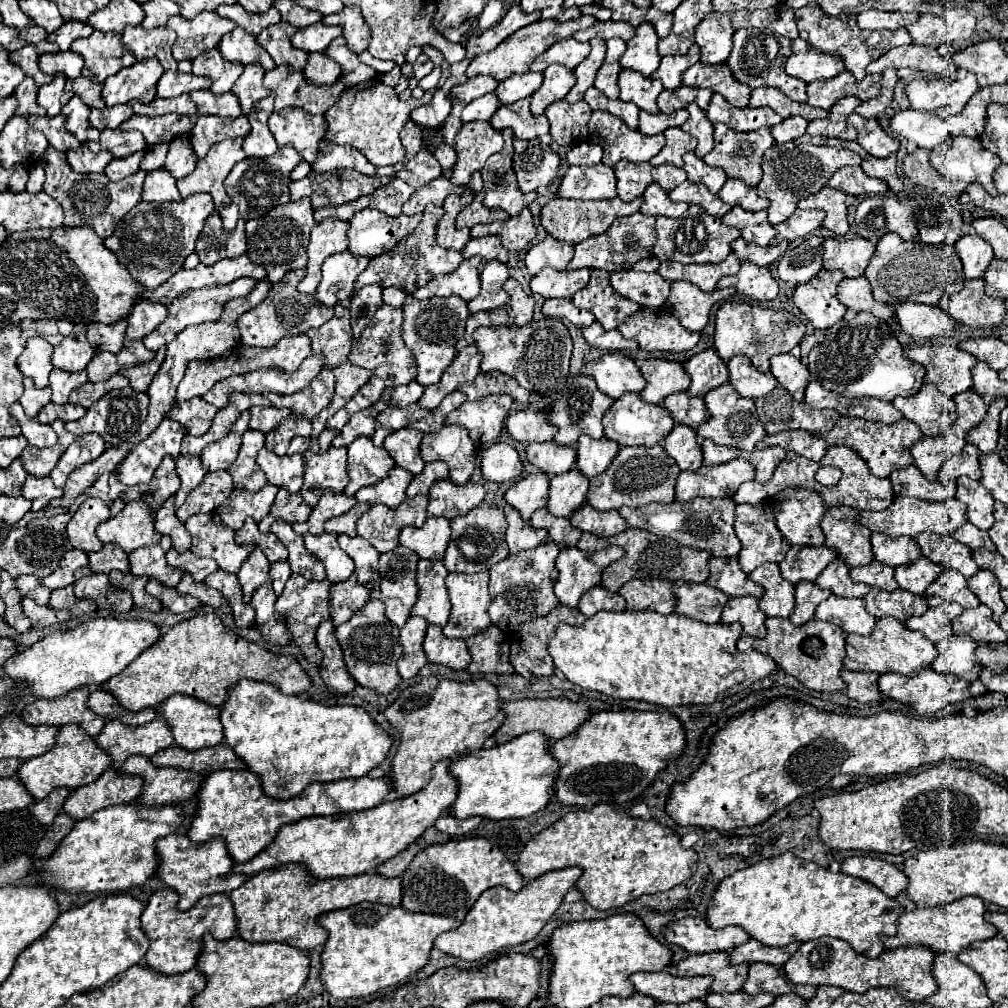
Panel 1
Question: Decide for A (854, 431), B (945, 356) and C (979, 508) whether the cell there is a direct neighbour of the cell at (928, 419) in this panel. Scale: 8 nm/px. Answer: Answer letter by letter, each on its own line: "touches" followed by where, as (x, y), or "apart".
A: touches (915, 424)
B: touches (939, 390)
C: apart

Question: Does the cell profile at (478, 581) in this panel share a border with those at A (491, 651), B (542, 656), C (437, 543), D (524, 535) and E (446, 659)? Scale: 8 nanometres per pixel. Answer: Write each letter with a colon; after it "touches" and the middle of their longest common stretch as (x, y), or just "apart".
A: touches (478, 631)
B: apart
C: apart
D: apart
E: touches (448, 637)

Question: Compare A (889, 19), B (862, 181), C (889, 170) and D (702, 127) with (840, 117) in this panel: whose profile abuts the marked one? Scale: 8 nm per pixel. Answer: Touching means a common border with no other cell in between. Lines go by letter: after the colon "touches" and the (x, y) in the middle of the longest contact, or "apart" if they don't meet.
A: apart
B: apart
C: touches (830, 136)
D: apart

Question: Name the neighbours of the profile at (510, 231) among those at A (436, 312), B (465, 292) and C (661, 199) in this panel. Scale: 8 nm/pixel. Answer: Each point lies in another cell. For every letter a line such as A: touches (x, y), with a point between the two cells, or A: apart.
A: apart
B: apart
C: apart

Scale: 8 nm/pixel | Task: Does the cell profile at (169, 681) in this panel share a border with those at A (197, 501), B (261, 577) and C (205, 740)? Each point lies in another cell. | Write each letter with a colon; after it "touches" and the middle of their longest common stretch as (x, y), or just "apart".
A: apart
B: apart
C: touches (187, 695)

